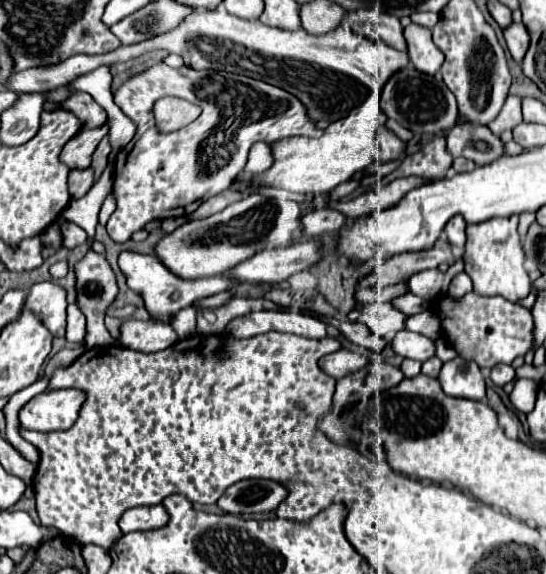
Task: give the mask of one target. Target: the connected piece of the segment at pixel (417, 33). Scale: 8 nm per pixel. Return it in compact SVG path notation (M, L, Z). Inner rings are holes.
M409 24L405 28L405 40L409 44L411 64L421 72L437 74L437 70L441 68L445 56L435 46L435 42L431 40L431 30L423 28L423 26L417 26L417 24Z

